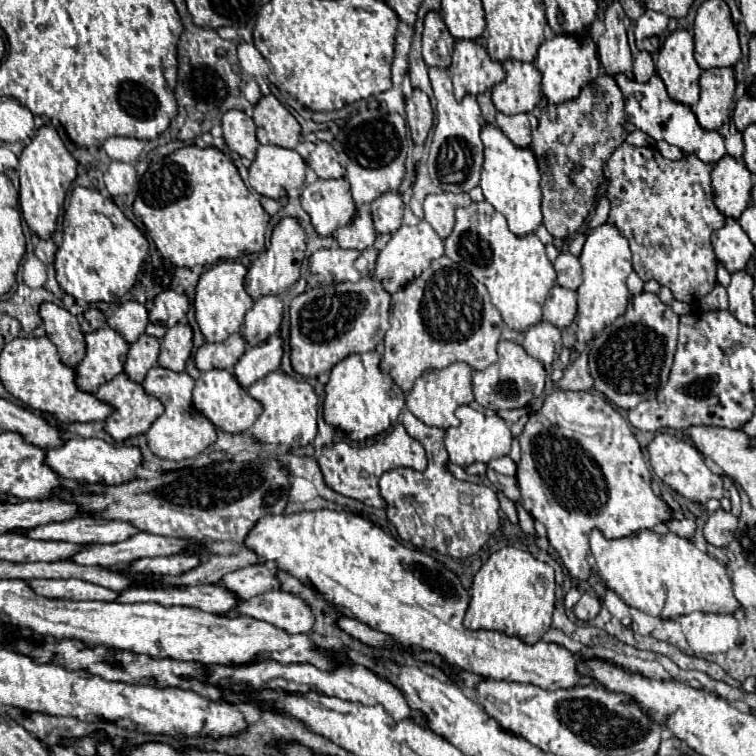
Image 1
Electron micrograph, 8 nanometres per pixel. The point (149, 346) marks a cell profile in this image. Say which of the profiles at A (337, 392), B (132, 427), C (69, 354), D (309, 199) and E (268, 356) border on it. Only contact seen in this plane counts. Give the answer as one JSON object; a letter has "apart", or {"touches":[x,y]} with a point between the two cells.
{"A":"apart","B":{"touches":[130,378]},"C":"apart","D":"apart","E":"apart"}

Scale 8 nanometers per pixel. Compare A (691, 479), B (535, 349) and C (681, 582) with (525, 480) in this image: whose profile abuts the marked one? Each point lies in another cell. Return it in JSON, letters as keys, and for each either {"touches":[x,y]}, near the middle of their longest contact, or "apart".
{"A":{"touches":[649,465]},"B":"apart","C":{"touches":[611,538]}}

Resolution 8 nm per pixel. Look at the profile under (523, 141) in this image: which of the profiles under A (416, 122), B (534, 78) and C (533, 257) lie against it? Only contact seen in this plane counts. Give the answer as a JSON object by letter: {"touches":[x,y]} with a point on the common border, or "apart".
{"A":"apart","B":{"touches":[514,114]},"C":"apart"}

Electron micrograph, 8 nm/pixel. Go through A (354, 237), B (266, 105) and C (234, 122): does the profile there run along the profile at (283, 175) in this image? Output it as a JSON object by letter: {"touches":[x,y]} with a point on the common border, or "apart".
{"A":"apart","B":{"touches":[277,146]},"C":{"touches":[255,153]}}

